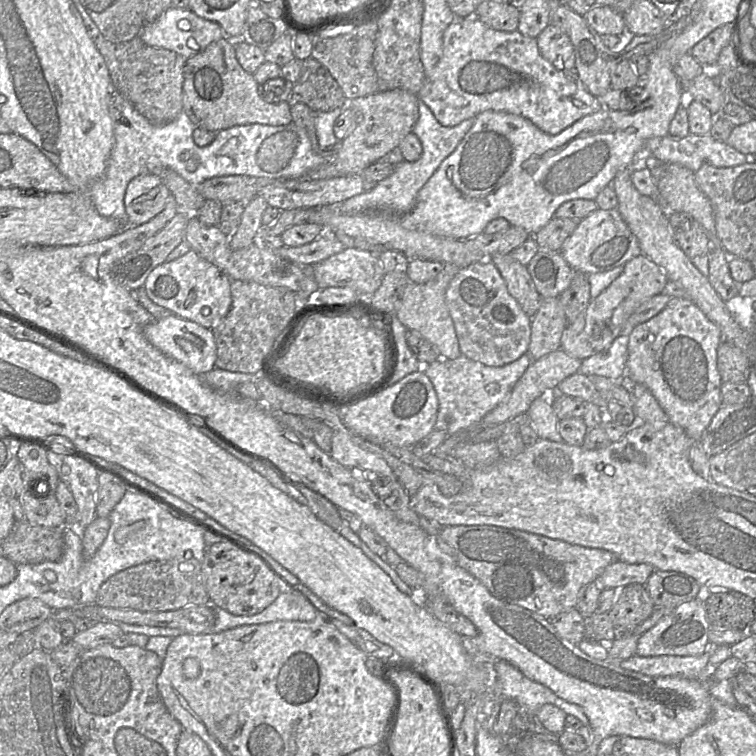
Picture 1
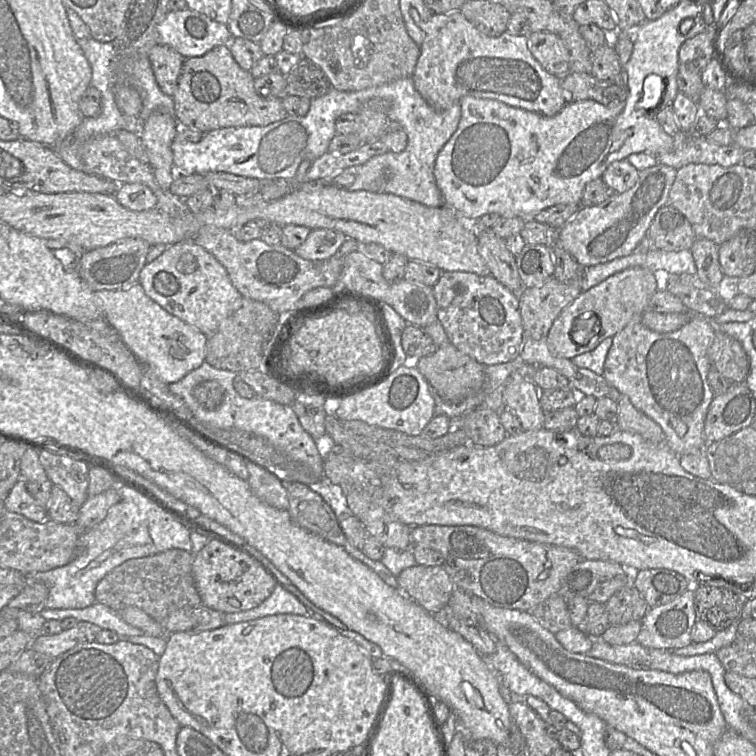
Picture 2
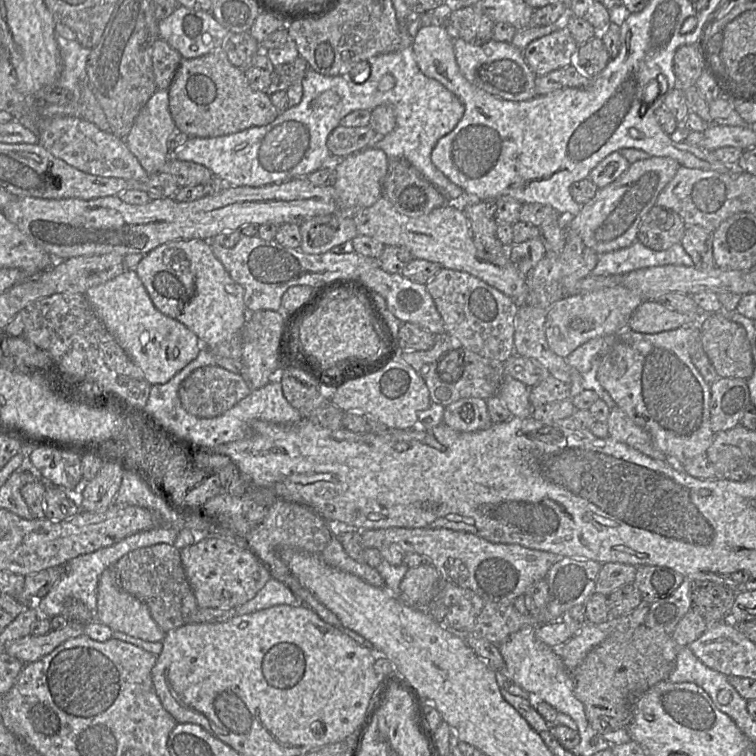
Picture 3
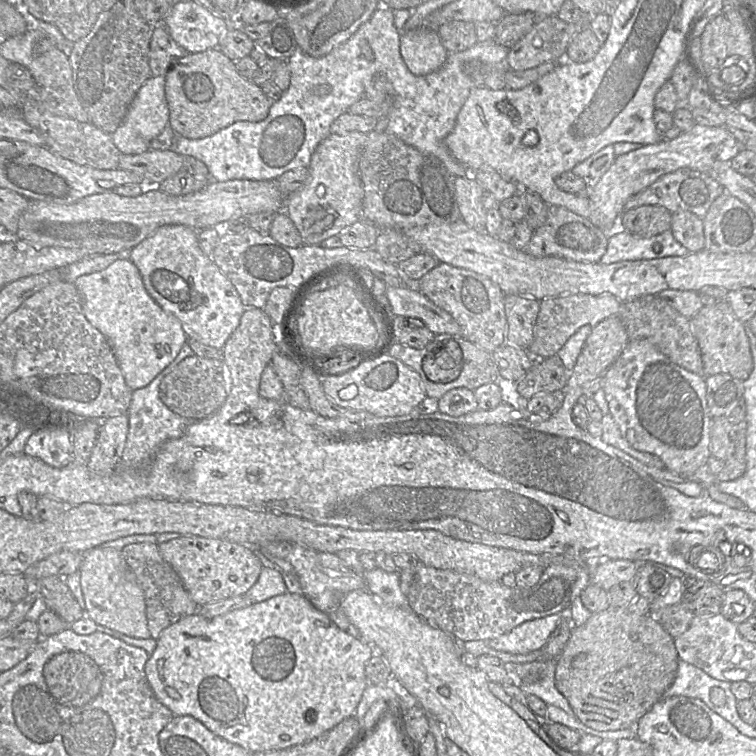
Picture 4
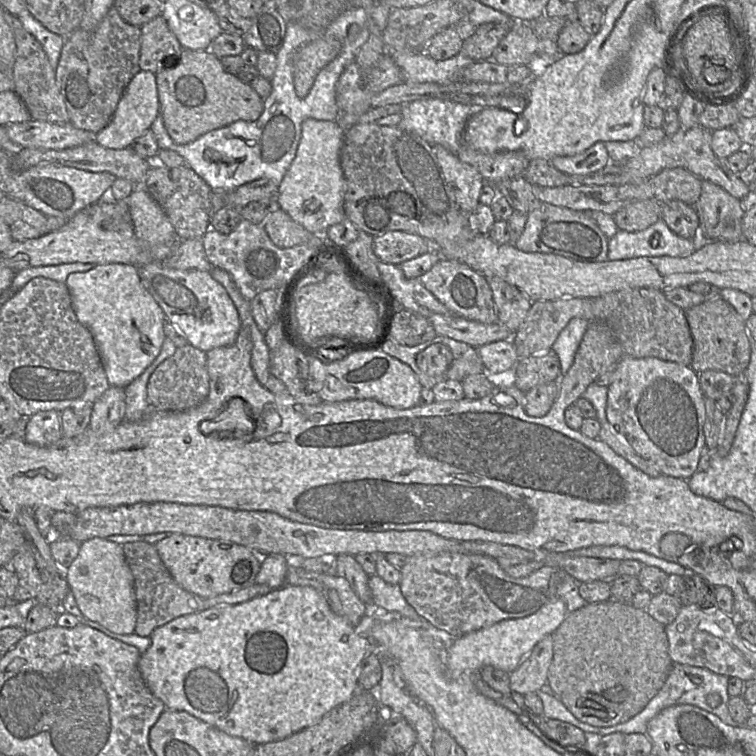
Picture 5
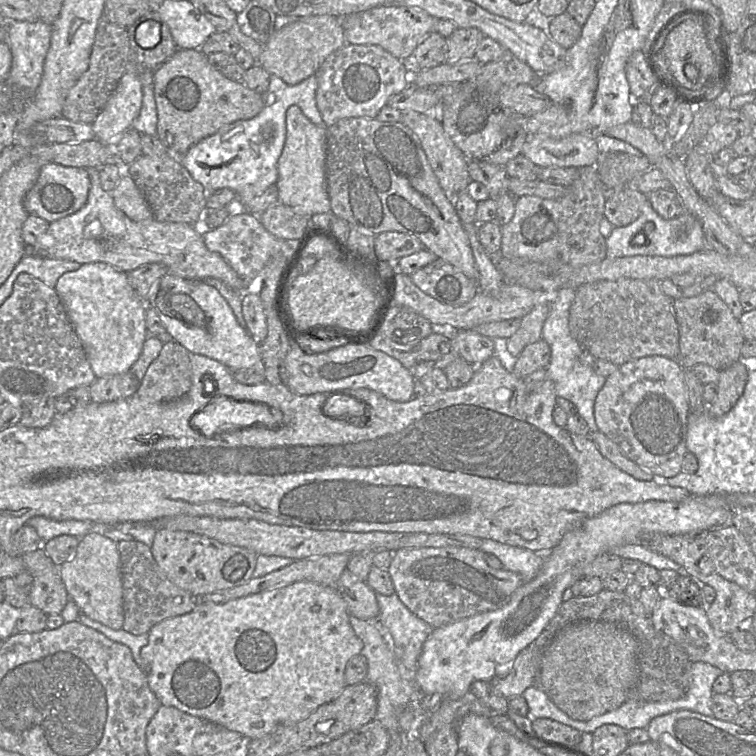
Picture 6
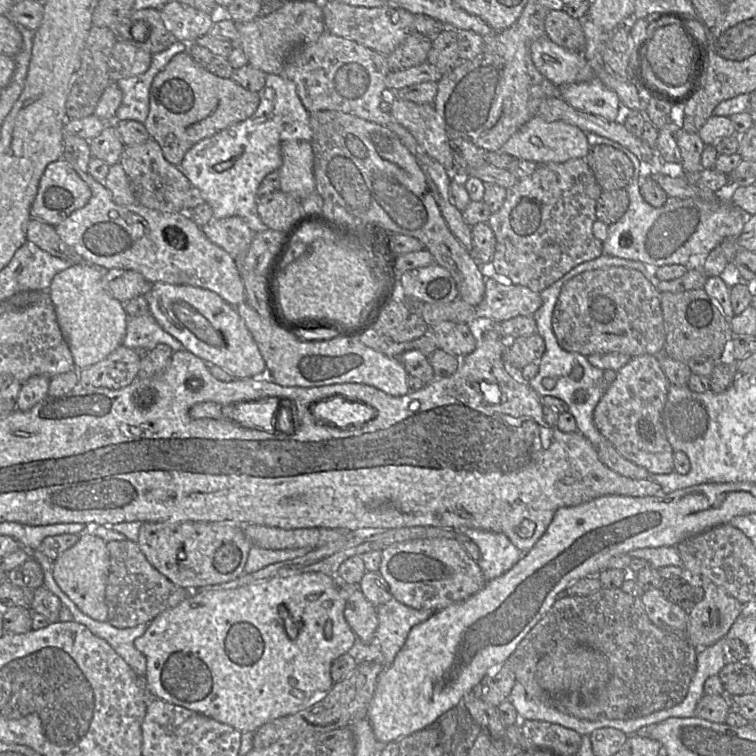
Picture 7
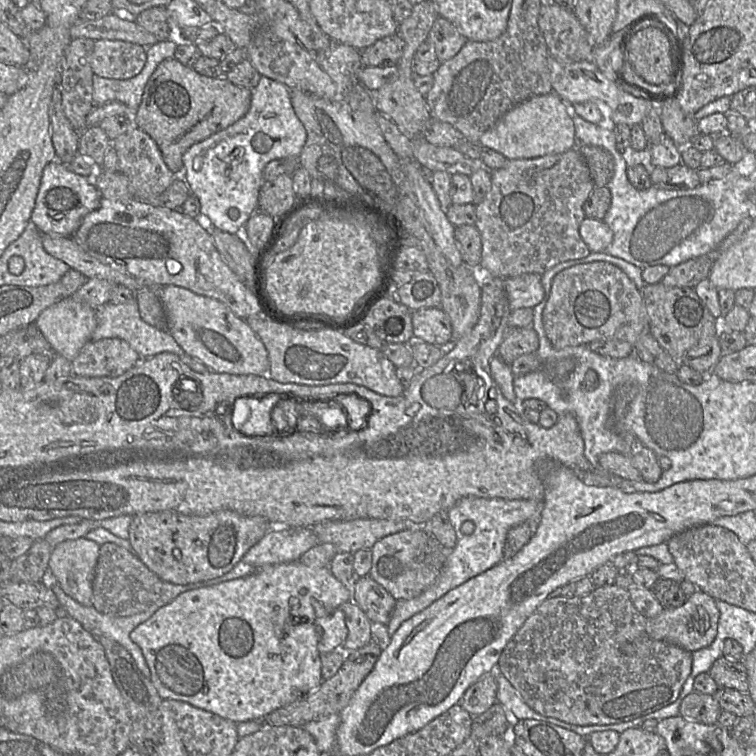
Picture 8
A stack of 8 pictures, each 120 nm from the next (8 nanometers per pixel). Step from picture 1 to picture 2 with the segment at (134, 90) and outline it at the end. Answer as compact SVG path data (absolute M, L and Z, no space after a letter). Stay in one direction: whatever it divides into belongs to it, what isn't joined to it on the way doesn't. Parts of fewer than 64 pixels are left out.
M156 44L149 52L149 60L159 88L173 96L186 59L173 48Z

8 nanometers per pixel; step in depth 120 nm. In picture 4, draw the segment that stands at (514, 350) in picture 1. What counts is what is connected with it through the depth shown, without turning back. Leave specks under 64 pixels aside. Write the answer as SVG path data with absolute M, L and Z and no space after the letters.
M446 263L419 279L420 292L449 313L460 326L460 336L492 353L506 343L505 294L490 279L473 271Z

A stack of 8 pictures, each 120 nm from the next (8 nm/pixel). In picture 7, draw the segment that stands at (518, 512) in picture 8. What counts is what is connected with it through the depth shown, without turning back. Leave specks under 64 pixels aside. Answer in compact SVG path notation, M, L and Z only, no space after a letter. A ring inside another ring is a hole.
M474 528L455 530L467 536L478 546L481 556L477 563L487 581L506 573L523 555L502 533ZM392 597L388 602L376 607L378 626L374 641L380 647L385 664L390 665L406 642L410 630L424 621L433 610L417 610L406 606Z

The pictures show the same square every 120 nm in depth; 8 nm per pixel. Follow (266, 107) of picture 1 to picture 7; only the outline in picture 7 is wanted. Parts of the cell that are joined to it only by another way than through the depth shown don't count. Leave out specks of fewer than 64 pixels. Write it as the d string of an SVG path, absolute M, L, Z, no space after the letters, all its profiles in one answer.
M187 53L175 55L154 78L150 89L149 114L143 125L161 147L164 157L179 166L185 154L199 141L250 118L260 97L231 78L224 79L196 63Z

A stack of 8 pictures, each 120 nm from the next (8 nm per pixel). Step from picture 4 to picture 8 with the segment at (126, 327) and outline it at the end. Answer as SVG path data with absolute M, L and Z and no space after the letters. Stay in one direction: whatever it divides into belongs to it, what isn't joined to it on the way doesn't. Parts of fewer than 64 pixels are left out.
M71 296L44 309L34 323L55 354L70 362L92 340L97 325L95 309Z

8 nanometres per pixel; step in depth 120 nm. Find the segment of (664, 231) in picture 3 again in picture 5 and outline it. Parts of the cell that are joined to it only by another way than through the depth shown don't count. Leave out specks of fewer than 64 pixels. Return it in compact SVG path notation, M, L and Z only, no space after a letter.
M652 199L633 201L619 209L613 218L620 230L642 231L662 219L661 203Z

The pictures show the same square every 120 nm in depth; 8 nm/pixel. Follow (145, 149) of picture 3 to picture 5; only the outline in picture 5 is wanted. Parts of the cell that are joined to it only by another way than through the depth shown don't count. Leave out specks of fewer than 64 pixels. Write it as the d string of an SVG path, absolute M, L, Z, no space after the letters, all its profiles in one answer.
M141 70L128 84L110 123L95 134L94 141L111 149L130 148L147 130L160 114L160 101L156 73Z

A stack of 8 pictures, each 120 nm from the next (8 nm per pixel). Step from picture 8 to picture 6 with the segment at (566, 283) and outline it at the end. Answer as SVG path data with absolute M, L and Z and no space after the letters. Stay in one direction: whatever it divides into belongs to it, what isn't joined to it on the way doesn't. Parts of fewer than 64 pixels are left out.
M622 278L587 283L575 291L569 311L569 329L573 338L591 357L609 361L617 366L653 355L676 359L679 354L679 330L673 300L662 291L659 281L655 279Z

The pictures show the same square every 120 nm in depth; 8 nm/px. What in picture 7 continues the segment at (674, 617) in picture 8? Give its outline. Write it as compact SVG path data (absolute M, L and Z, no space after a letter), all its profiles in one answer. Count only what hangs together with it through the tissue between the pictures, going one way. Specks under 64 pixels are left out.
M701 578L703 599L688 612L687 640L696 648L707 648L726 636L744 606L723 588Z

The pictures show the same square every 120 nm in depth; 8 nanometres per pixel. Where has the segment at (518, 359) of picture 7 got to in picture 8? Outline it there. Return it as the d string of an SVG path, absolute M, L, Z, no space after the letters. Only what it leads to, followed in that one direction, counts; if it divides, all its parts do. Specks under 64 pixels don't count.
M532 326L509 328L498 348L498 356L510 364L524 354L535 353L539 347L539 339Z

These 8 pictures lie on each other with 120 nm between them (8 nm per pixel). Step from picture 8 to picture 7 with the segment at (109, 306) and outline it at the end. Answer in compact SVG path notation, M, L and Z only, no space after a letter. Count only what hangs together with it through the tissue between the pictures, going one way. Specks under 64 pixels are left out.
M152 315L128 316L122 344L138 351L151 351L159 344L166 344L174 351L186 351L184 346L166 332Z

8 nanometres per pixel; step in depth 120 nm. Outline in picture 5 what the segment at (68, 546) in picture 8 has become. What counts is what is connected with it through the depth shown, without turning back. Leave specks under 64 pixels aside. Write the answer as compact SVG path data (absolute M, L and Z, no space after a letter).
M99 537L81 542L77 557L63 570L70 591L85 618L116 634L129 635L135 632L137 601L134 576L122 545Z

